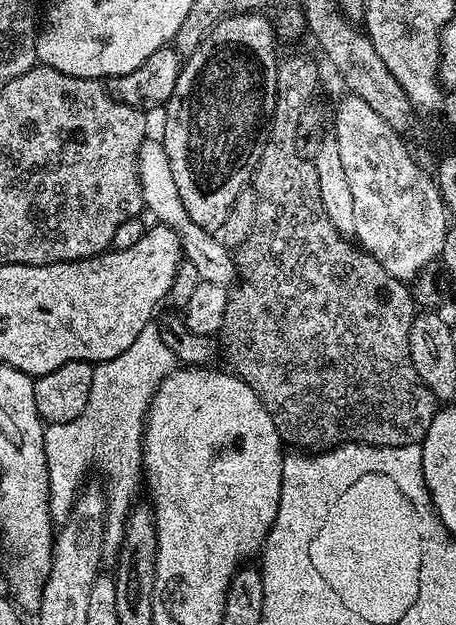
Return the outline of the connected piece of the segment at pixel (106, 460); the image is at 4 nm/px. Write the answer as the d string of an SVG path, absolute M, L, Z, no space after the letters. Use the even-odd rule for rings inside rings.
M151 322L139 330L139 338L135 338L135 342L131 342L123 354L102 360L94 367L91 398L87 400L83 414L79 414L79 418L71 418L71 422L51 424L45 429L43 446L47 454L50 501L72 501L82 487L80 484L85 472L93 467L105 475L103 548L106 553L121 551L129 510L138 499L137 487L143 484L141 437L145 434L145 417L149 414L149 404L158 386L174 368L175 357L161 337L161 329Z

